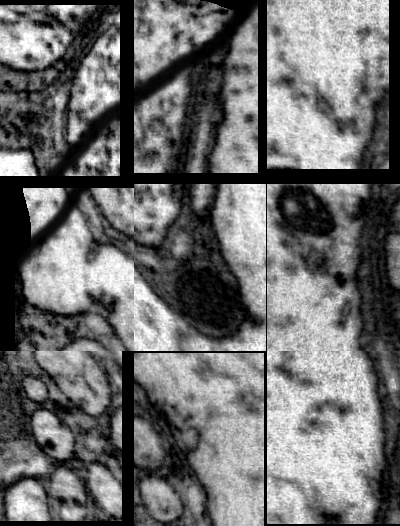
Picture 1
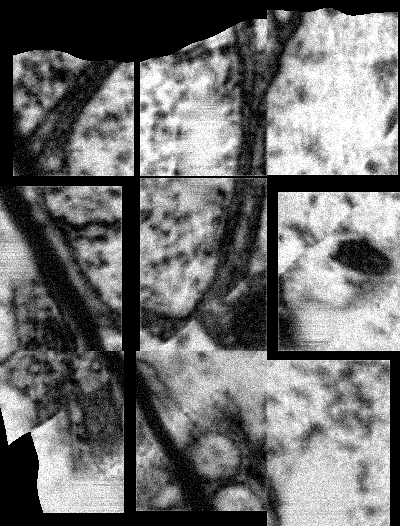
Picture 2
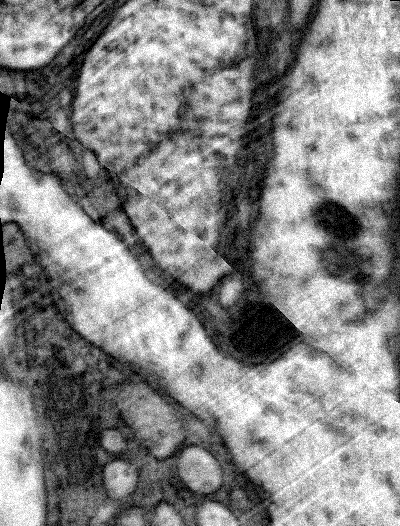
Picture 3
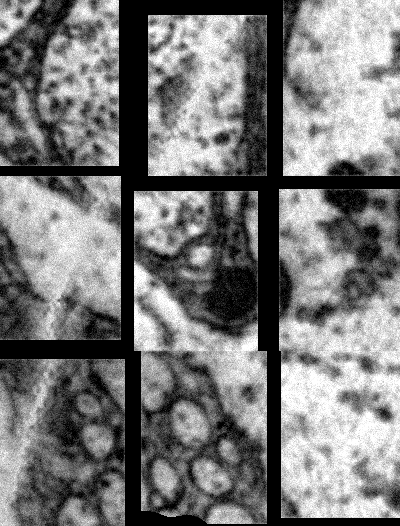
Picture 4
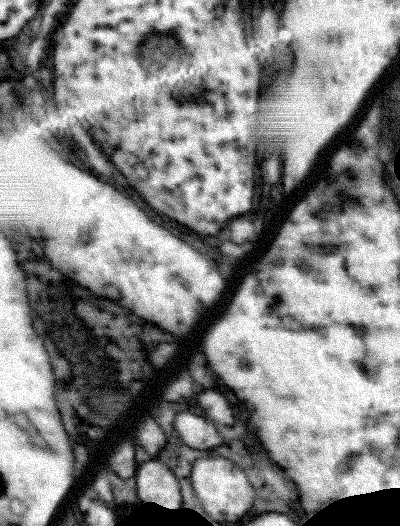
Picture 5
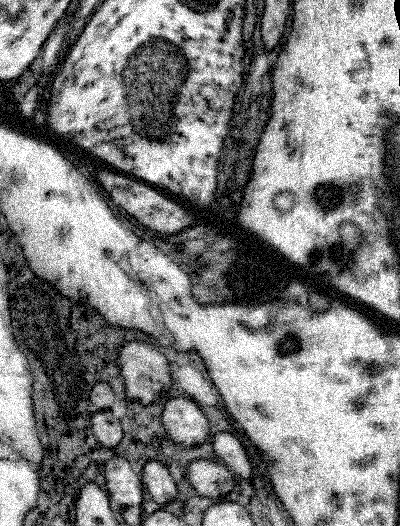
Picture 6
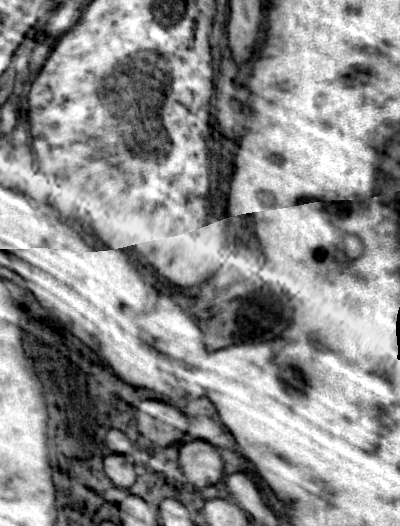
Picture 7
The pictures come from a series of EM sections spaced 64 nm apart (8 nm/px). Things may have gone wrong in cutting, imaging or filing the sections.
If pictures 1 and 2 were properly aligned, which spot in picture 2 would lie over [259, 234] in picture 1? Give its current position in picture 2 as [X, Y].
[315, 278]

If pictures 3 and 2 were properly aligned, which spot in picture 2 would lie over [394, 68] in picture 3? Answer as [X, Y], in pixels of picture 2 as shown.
[386, 80]

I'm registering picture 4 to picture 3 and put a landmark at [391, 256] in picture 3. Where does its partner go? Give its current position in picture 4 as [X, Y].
[395, 229]

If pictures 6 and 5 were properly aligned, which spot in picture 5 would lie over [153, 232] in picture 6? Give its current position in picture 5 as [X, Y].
[194, 235]

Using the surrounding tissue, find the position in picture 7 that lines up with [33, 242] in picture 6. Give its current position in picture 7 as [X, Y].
[43, 287]

